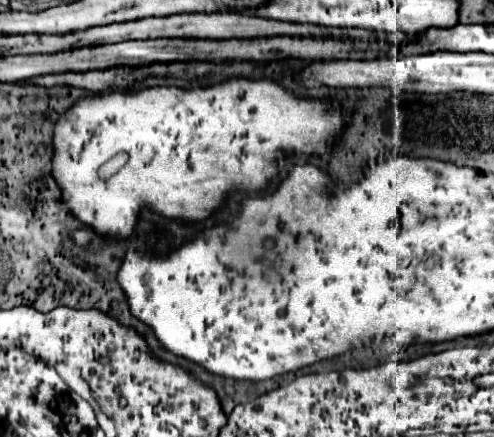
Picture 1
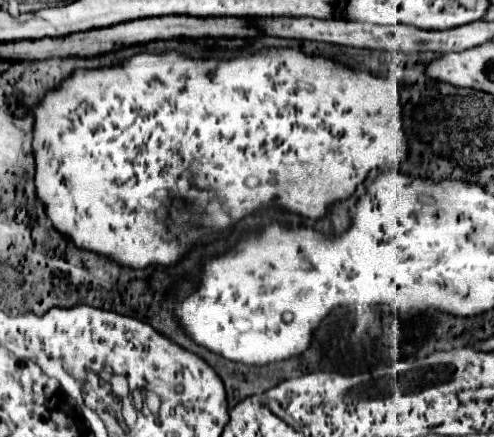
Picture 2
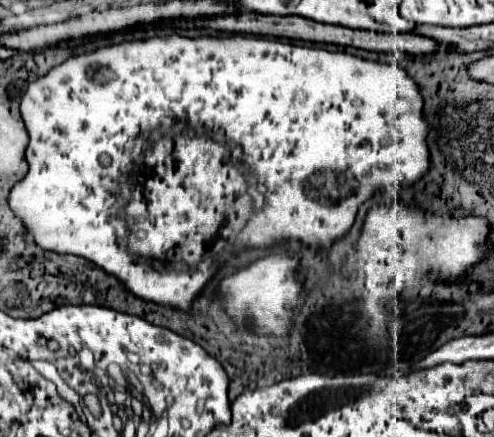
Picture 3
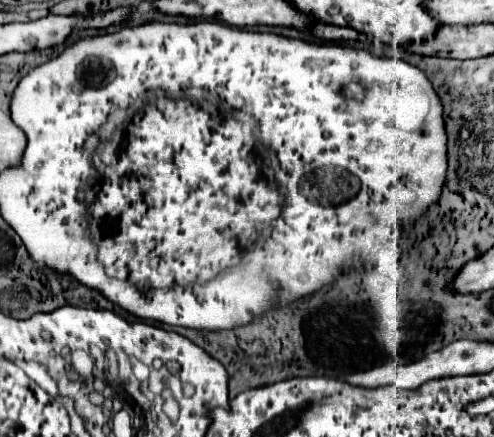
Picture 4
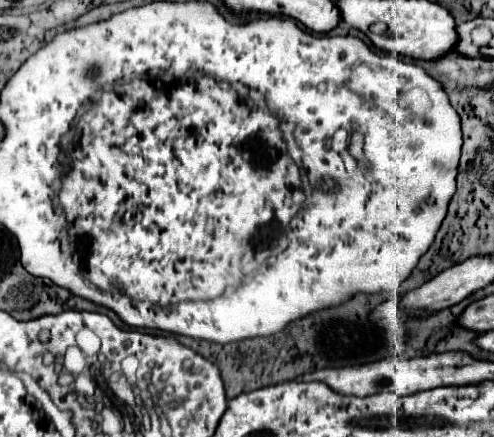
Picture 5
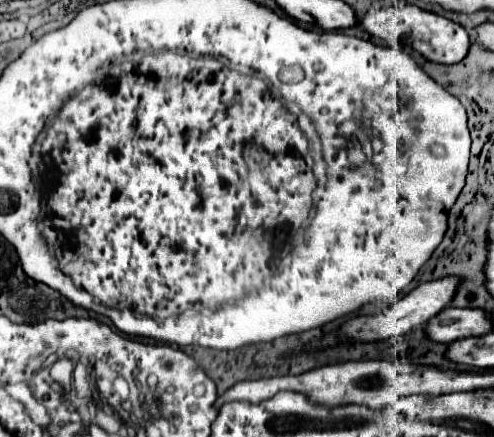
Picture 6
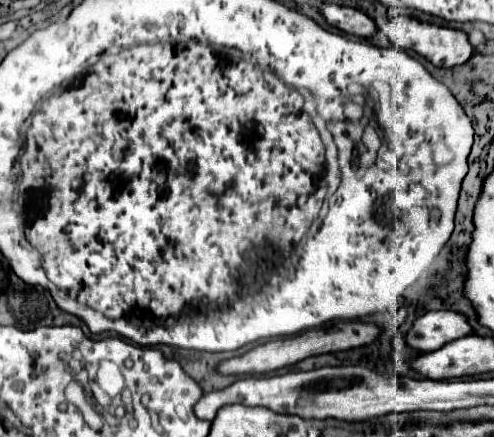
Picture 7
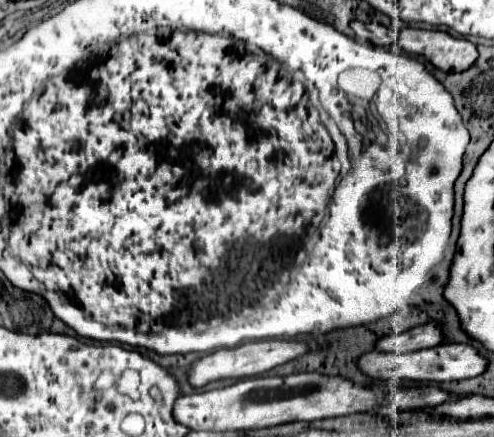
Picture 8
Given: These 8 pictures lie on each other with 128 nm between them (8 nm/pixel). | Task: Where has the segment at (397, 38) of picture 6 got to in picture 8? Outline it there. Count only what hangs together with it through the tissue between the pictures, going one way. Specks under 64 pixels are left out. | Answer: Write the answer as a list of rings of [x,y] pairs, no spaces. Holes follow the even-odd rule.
[[[402,28],[398,30],[398,46],[408,54],[424,56],[444,72],[466,70],[478,58],[478,50],[472,42],[466,38],[454,38],[442,30]]]

